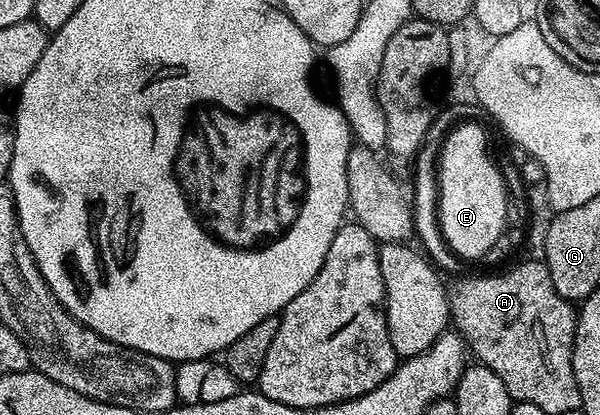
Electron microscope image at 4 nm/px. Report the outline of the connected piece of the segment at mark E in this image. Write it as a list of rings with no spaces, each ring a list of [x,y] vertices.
[[[460,123],[443,138],[438,158],[438,220],[441,232],[459,258],[480,259],[495,240],[502,236],[507,226],[507,201],[504,177],[493,154],[488,154],[488,141],[484,138],[484,129],[480,125]]]

